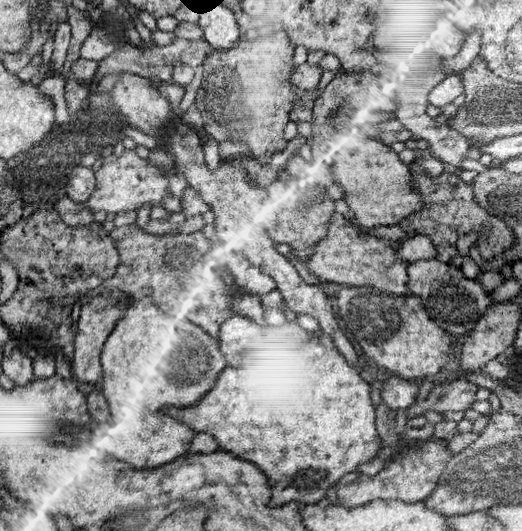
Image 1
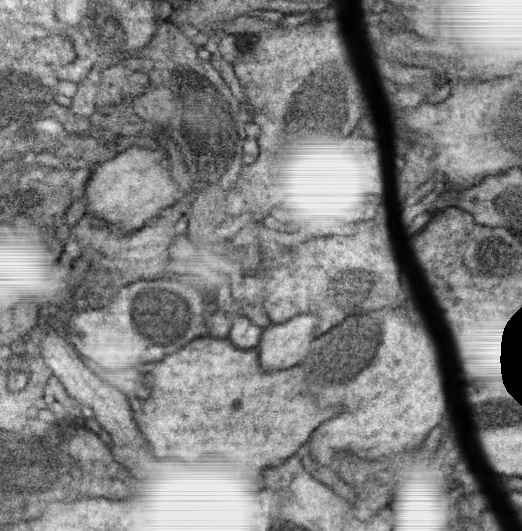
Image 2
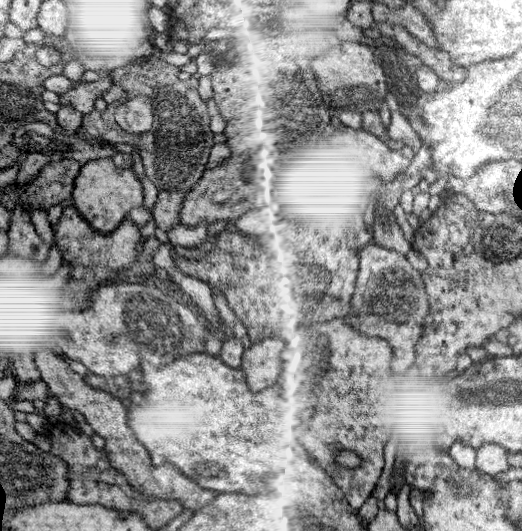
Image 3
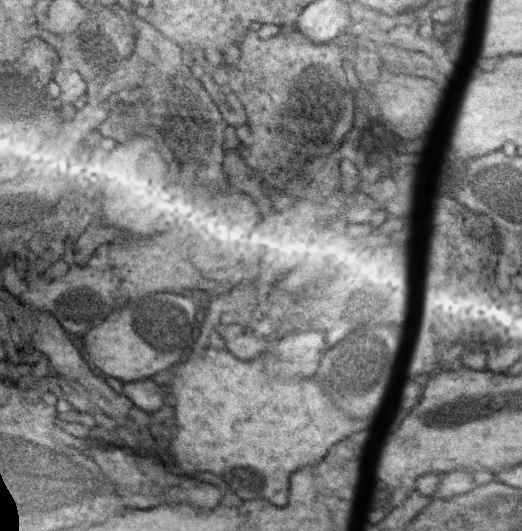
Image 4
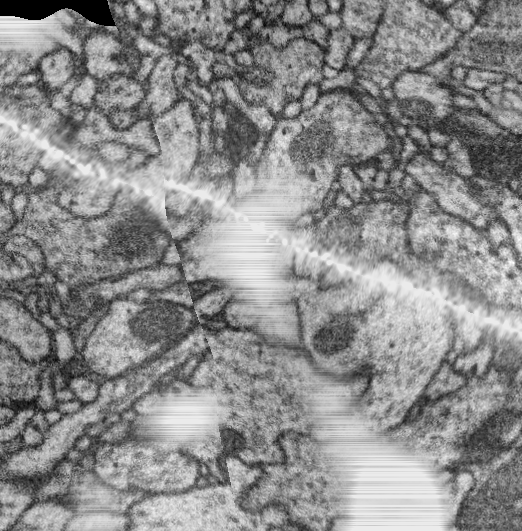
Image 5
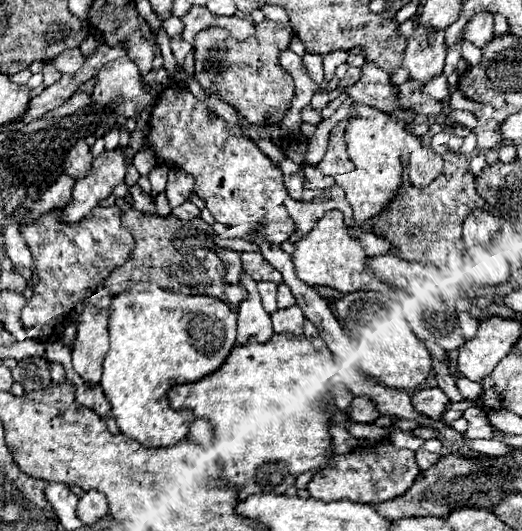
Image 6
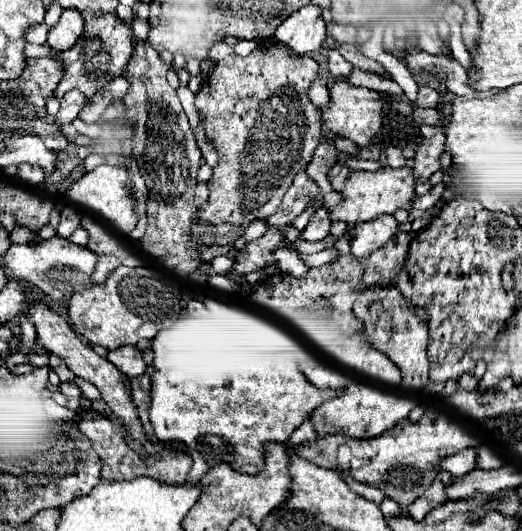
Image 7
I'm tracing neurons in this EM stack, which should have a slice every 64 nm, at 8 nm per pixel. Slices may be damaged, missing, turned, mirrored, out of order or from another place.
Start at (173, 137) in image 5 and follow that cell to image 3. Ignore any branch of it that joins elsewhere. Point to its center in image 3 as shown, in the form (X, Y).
(103, 193)

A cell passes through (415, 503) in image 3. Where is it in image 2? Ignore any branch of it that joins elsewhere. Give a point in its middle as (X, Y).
(474, 504)

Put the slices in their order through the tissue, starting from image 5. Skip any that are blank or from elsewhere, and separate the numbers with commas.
5, 6, 1, 4, 7, 2, 3

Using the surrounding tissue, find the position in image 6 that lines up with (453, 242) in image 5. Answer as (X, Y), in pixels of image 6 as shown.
(87, 256)

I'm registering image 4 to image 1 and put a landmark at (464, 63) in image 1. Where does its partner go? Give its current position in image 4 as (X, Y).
(51, 44)

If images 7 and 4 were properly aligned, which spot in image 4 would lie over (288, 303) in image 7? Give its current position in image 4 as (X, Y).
(346, 284)

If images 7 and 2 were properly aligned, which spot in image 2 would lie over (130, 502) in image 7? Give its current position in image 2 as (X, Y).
(123, 518)

